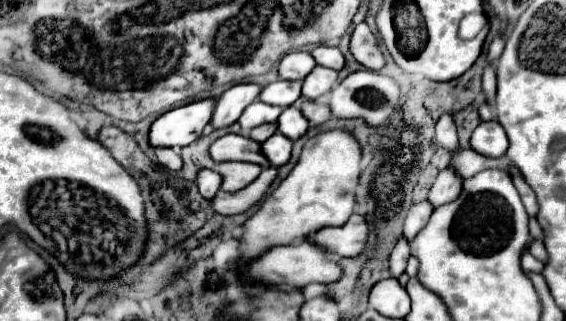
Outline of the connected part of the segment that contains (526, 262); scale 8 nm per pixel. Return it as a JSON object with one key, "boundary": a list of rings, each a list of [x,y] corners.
{"boundary":[[[525,252],[521,256],[521,268],[527,270],[527,272],[541,272],[543,270],[543,264],[541,264],[541,260],[537,260],[535,256],[531,256],[529,252]]]}

